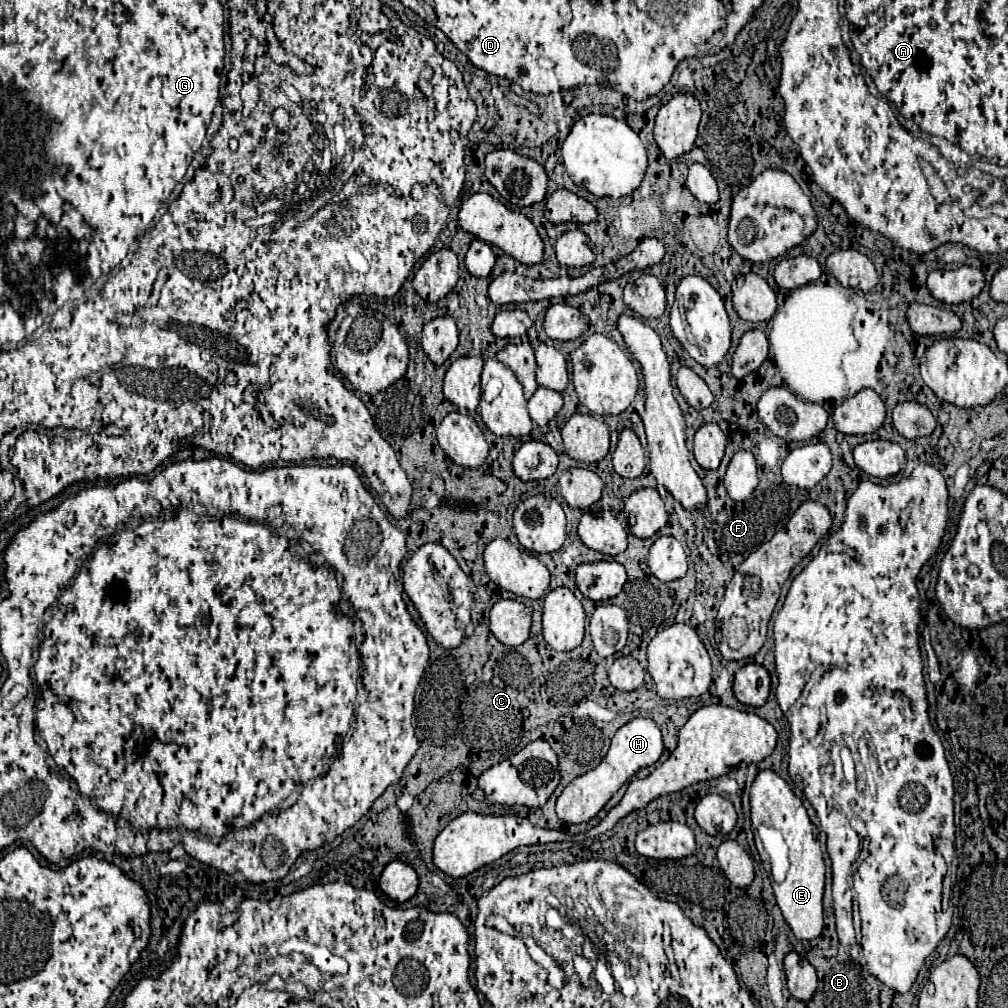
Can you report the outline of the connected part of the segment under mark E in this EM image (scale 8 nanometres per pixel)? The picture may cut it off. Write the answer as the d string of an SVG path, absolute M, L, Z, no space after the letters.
M760 770L752 788L750 788L750 804L752 804L752 830L760 824L776 828L782 832L788 848L790 848L790 870L782 884L772 884L776 904L782 910L784 920L792 928L798 940L814 940L822 934L824 928L824 912L822 912L822 896L824 896L826 866L824 852L818 842L818 828L810 822L802 800L792 792L792 788L772 770Z

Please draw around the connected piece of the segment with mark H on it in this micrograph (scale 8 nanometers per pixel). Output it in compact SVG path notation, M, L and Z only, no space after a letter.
M634 718L634 720L630 720L612 738L610 750L604 756L604 760L596 768L586 772L584 776L572 780L564 788L564 792L560 794L560 798L556 802L558 818L562 822L566 822L566 824L590 822L604 808L604 804L622 788L622 784L630 776L634 776L640 768L646 768L646 766L658 762L662 752L664 752L664 744L662 744L662 734L660 734L660 728L656 726L656 722L650 720L650 718Z

